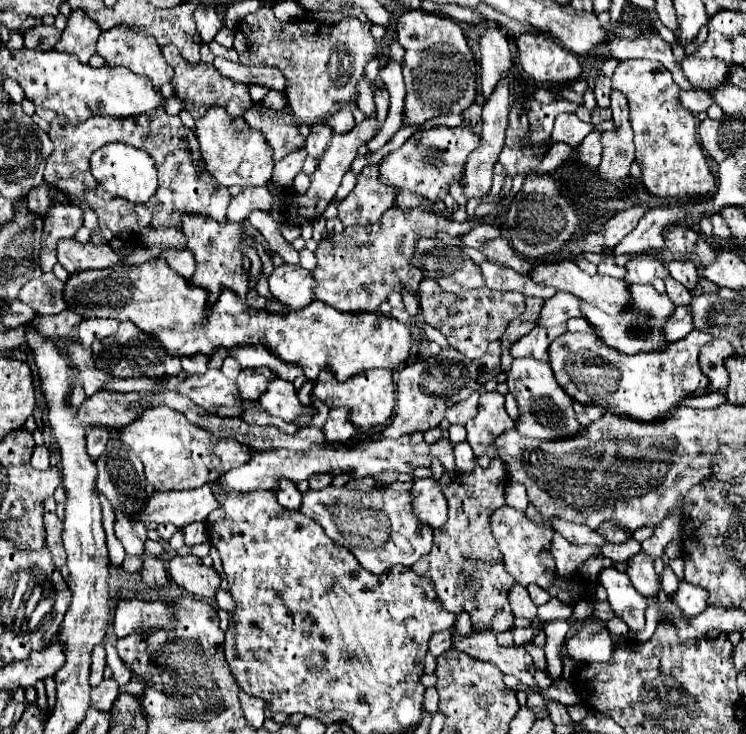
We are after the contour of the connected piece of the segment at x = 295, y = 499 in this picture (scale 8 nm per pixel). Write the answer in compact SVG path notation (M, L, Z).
M280 479L278 481L280 487L276 491L276 497L278 497L278 503L286 509L298 509L300 507L300 499L302 499L302 493L296 489L296 485L288 479Z

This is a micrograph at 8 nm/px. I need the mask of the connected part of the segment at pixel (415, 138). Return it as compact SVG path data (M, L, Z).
M424 127L420 131L416 131L406 143L404 147L400 147L398 151L390 153L386 159L382 159L380 163L380 179L384 179L384 183L400 187L400 189L408 189L416 195L422 195L430 201L438 201L444 199L444 195L448 193L450 181L452 179L460 179L460 175L464 173L464 159L468 159L468 155L478 147L480 137L474 135L470 129L466 127Z

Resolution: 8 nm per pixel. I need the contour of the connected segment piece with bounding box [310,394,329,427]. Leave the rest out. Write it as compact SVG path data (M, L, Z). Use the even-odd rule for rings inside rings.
M311 394L311 399L312 405L318 406L318 412L315 417L312 418L310 425L314 425L315 427L323 427L328 417L329 408L320 400L318 400L313 394Z

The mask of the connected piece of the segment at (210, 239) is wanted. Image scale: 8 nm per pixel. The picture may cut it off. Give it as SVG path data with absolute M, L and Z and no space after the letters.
M184 215L182 217L184 235L188 239L188 249L196 255L198 267L192 275L190 283L196 287L204 287L210 293L208 305L212 305L220 293L220 287L228 287L236 291L236 295L244 297L248 293L248 281L250 271L242 267L242 253L240 253L240 241L244 235L244 223L232 223L232 221L214 221L206 215Z

